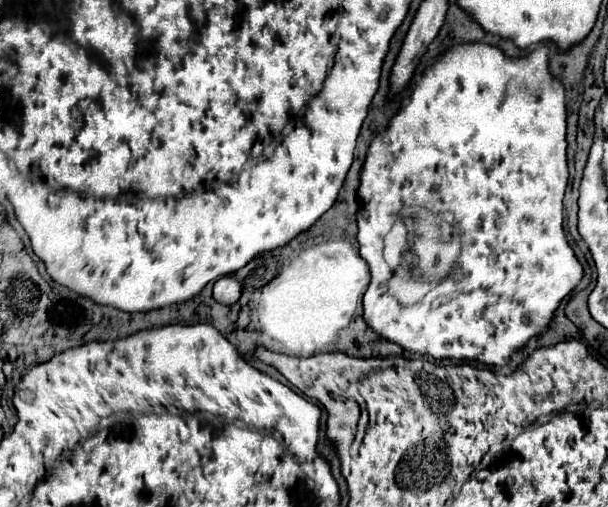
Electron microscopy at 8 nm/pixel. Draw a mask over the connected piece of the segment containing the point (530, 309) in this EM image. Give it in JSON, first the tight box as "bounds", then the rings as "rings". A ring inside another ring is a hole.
{"bounds":[358,43,582,367],"rings":[[[462,43],[438,57],[436,65],[412,89],[408,105],[398,113],[392,117],[388,129],[372,139],[360,175],[358,193],[362,209],[358,213],[358,243],[360,255],[368,261],[372,273],[370,287],[364,293],[364,319],[384,339],[424,357],[478,361],[502,367],[508,363],[512,351],[548,327],[558,303],[582,279],[582,265],[564,239],[562,229],[562,199],[568,183],[564,87],[548,71],[546,47],[532,51],[526,59],[508,59],[498,47]],[[406,207],[452,211],[453,232],[466,243],[477,241],[477,249],[472,249],[474,266],[468,266],[472,257],[460,255],[462,272],[452,281],[452,293],[446,287],[446,294],[442,294],[443,283],[440,283],[422,301],[408,307],[388,295],[392,269],[382,257],[384,237],[400,209]],[[490,225],[494,225],[494,235],[488,233]]]}

